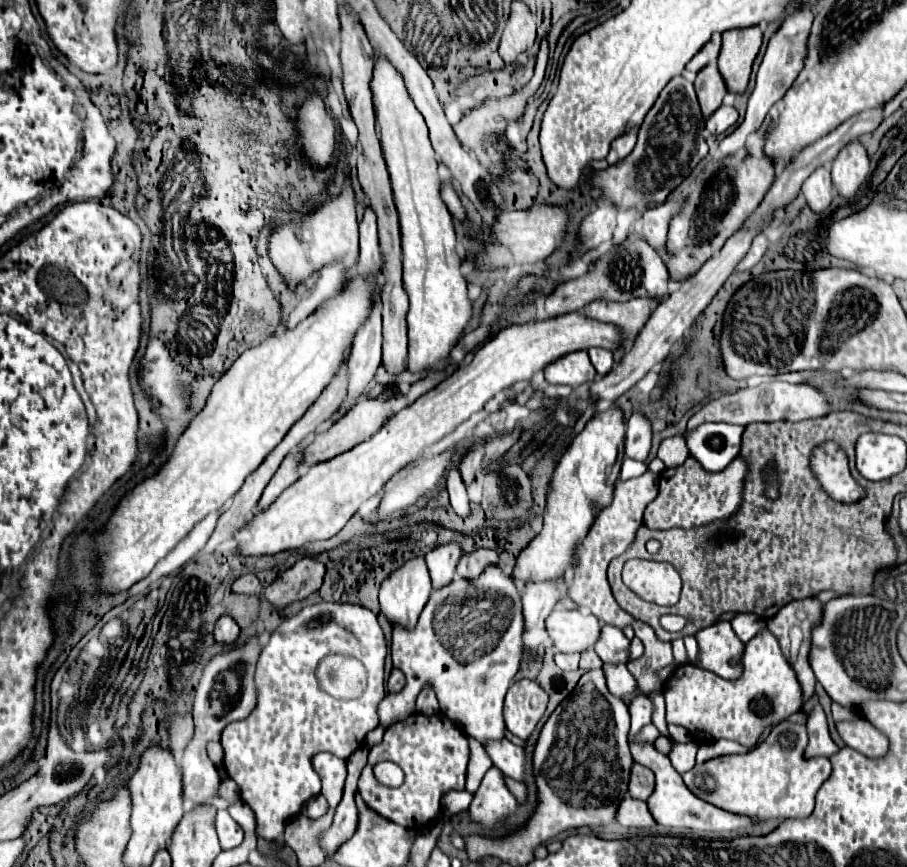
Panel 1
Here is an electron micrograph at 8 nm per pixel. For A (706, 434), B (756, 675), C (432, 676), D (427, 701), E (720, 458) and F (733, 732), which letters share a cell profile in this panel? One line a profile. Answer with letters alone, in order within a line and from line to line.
A E
B F
C
D

